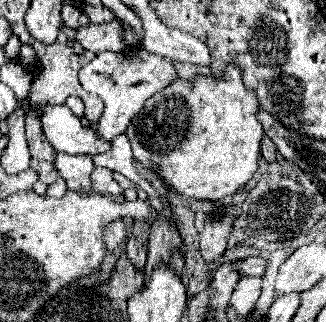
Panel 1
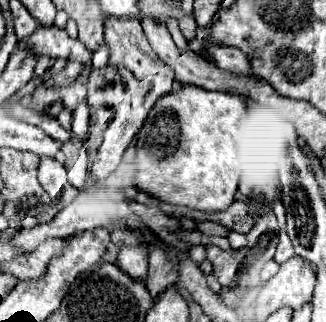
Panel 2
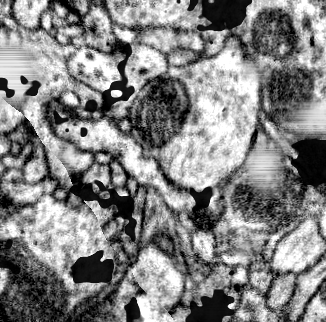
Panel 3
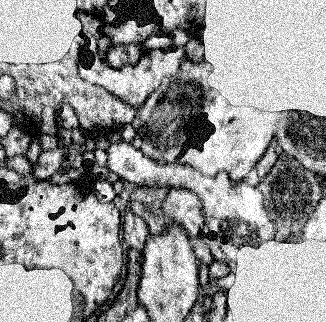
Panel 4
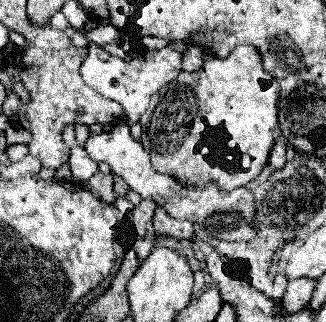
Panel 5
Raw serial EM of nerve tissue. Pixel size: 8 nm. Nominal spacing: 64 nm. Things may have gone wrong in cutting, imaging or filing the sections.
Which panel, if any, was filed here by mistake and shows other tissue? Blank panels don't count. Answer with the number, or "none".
none

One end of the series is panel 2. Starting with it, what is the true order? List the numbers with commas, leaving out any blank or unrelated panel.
2, 1, 3, 5, 4

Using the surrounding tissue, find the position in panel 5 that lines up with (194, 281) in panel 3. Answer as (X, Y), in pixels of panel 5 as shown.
(199, 286)

